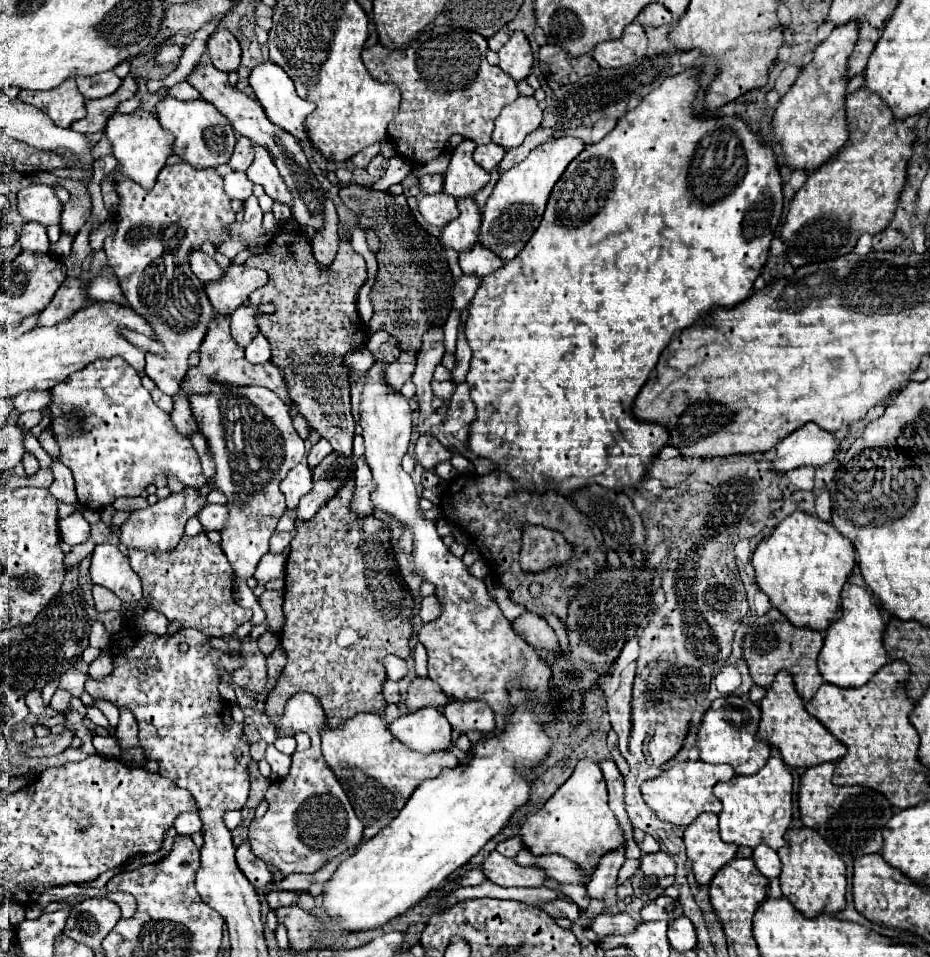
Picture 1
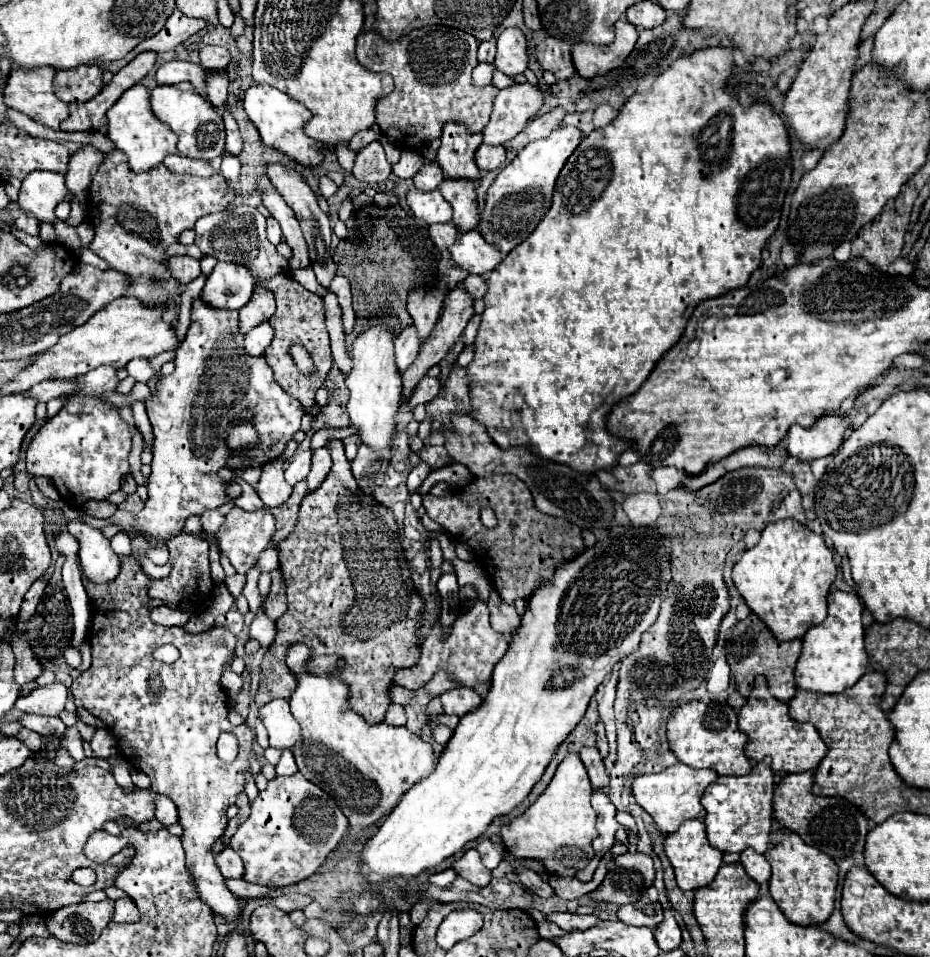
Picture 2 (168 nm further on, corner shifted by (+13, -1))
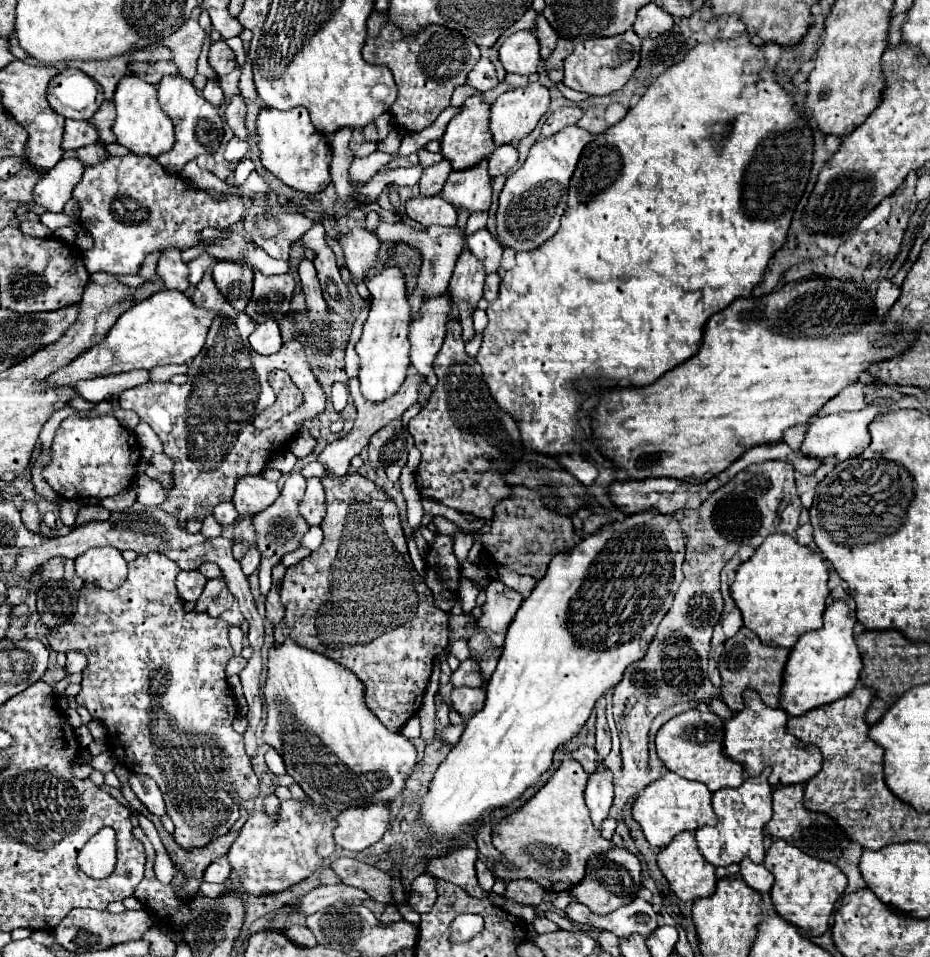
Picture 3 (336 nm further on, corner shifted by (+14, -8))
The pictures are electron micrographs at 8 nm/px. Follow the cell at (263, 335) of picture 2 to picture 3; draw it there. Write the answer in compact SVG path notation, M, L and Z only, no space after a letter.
M267 320L257 324L255 332L249 336L249 344L257 354L273 354L281 348L281 332L275 320Z

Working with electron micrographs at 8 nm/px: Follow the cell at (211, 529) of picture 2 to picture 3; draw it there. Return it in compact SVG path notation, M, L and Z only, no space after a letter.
M231 502L219 504L213 514L215 514L215 518L217 518L217 522L219 522L221 526L229 526L229 524L233 524L233 522L239 518L239 512L233 508Z

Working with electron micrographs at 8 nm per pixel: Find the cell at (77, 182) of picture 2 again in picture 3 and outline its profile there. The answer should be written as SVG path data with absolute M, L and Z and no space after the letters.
M93 142L93 144L85 146L85 148L79 148L77 150L77 158L85 166L93 166L93 164L97 164L97 162L101 162L101 160L107 158L107 150L105 150L103 142Z

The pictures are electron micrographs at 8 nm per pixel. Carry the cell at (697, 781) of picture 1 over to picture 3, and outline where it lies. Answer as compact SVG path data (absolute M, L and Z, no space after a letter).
M667 772L661 778L657 778L655 782L651 782L633 802L631 814L639 822L645 840L657 848L665 848L679 832L685 832L685 830L693 832L701 826L717 824L715 812L711 808L711 794L707 786L701 782L685 780L677 776L675 772Z

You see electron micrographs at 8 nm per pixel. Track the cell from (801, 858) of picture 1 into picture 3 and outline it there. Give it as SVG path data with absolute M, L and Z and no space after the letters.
M775 840L765 856L765 868L775 876L775 884L771 888L771 900L777 914L801 928L807 936L821 936L829 930L829 920L835 910L835 902L843 894L847 886L847 876L831 862L811 858L803 854L799 848L787 844L785 840Z

